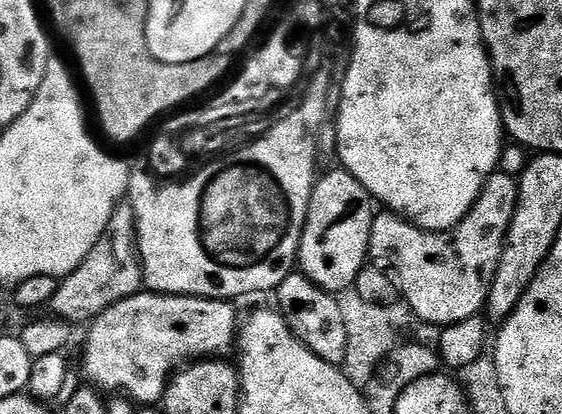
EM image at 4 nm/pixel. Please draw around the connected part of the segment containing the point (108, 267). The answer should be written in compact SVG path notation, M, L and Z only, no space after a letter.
M120 204L114 210L103 236L87 254L87 258L71 274L62 277L49 308L58 319L66 320L72 325L77 326L81 322L89 324L115 302L137 295L142 286L134 212L129 205Z

